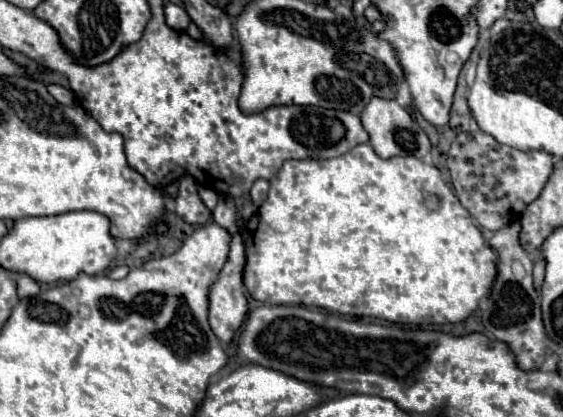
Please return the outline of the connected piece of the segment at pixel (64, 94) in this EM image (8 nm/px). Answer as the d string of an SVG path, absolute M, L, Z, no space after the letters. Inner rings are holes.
M50 84L50 86L48 86L48 92L50 92L60 104L64 104L64 106L72 106L72 104L74 104L74 94L72 94L70 90L62 88L62 86Z

